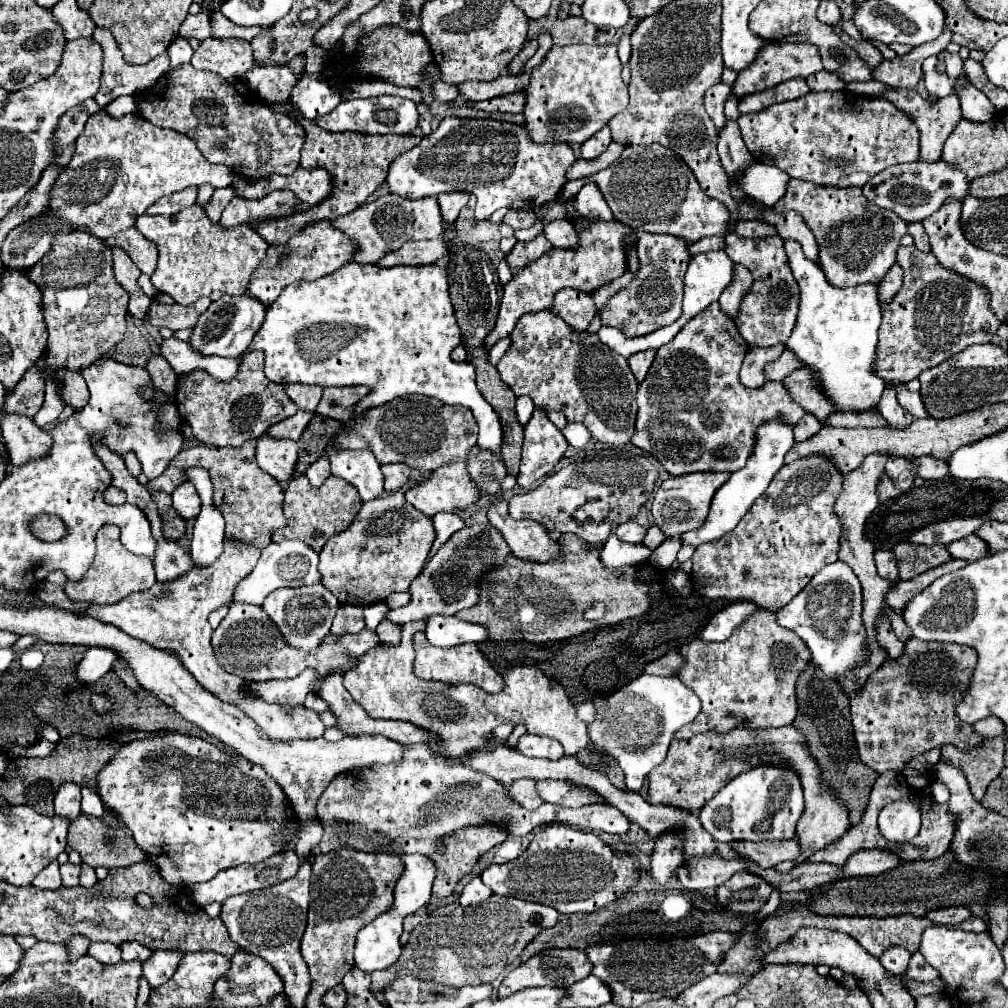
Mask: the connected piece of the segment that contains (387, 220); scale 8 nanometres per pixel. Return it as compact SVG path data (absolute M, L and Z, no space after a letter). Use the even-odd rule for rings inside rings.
M385 194L347 216L331 220L331 224L335 224L335 228L339 228L343 234L353 236L357 248L351 260L359 264L377 264L385 254L395 252L409 240L431 240L443 234L443 220L439 214L437 198L403 200L395 194Z

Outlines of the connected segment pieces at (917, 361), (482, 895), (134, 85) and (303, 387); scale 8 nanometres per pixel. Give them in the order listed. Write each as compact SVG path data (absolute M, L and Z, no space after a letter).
M899 248L897 250L897 262L903 268L903 286L899 294L893 298L889 306L883 306L883 322L879 328L879 352L877 352L877 374L885 380L915 380L919 374L927 368L939 366L947 358L955 356L957 352L965 350L971 344L985 344L993 340L993 334L1001 326L1001 320L991 312L991 294L983 284L975 284L973 280L967 280L965 276L959 276L957 272L951 272L935 260L933 254L919 252L917 248Z
M475 876L461 892L459 896L459 904L461 906L473 906L473 904L481 904L483 900L487 900L491 896L491 888L487 888L481 880L481 876Z
M95 28L93 38L101 44L105 52L105 72L101 78L101 88L95 94L95 102L105 108L111 104L111 100L123 96L123 94L139 94L151 88L159 76L167 72L167 52L151 60L143 66L133 66L123 60L123 54L119 52L115 38L107 36L103 28Z
M287 384L285 392L297 404L299 410L313 412L321 400L323 388L321 386L307 386L307 384Z

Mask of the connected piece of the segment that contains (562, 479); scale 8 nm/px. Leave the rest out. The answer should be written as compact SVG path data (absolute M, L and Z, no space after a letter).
M633 444L595 448L563 466L535 490L515 494L509 500L509 516L515 520L533 520L551 534L571 532L585 542L587 550L595 550L607 542L613 524L629 522L639 514L657 478L659 472L653 462Z

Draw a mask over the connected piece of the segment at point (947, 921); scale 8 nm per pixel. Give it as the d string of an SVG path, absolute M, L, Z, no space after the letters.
M959 906L959 908L939 908L935 912L929 912L925 918L939 926L959 926L969 916L971 916L971 910L965 906Z

